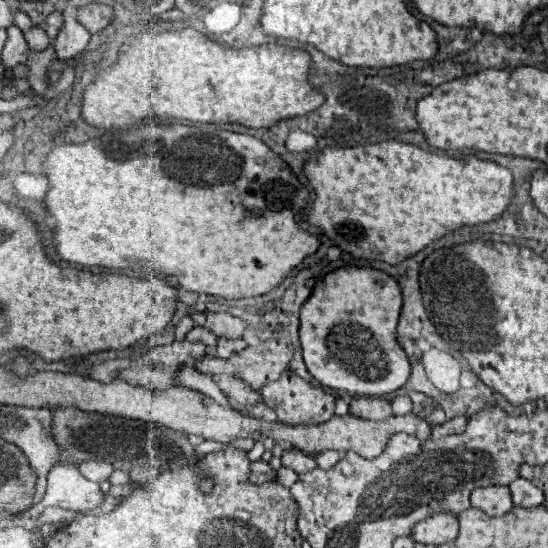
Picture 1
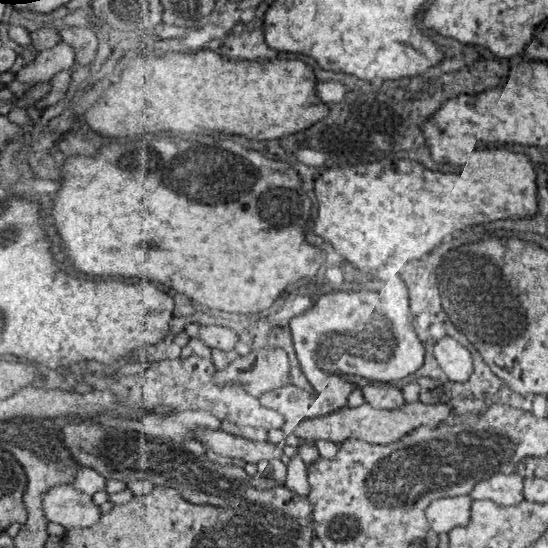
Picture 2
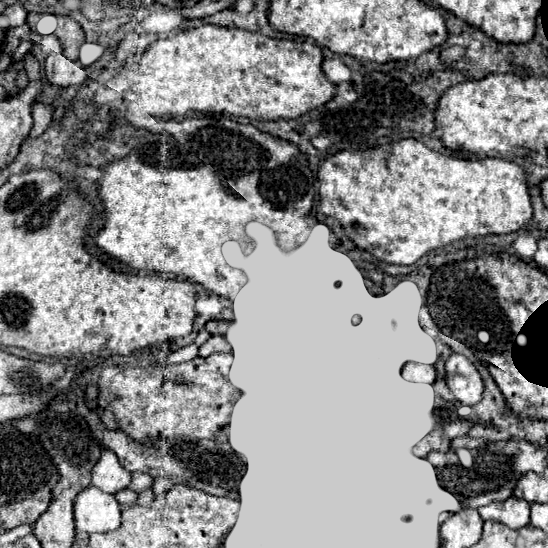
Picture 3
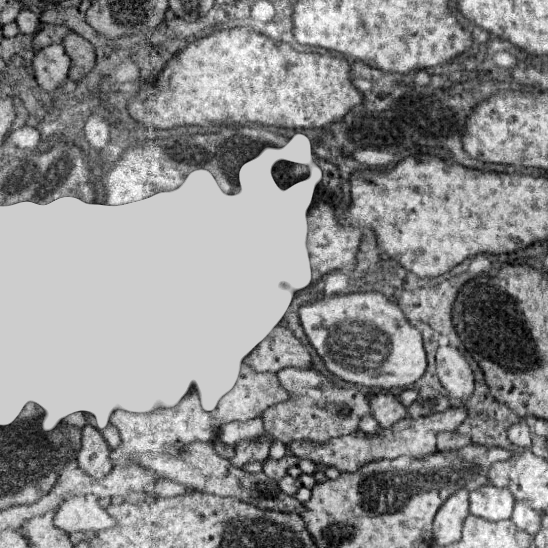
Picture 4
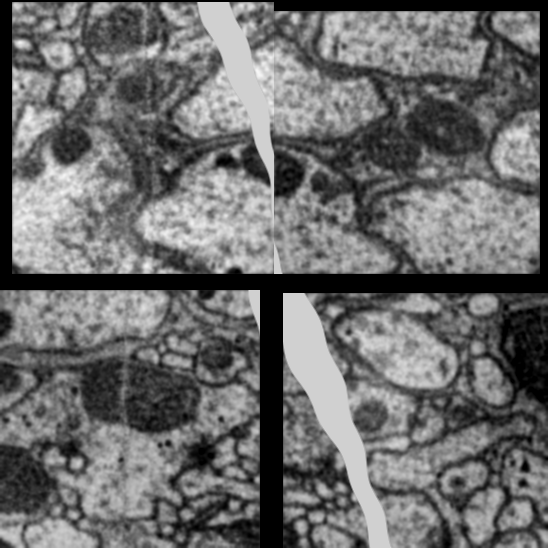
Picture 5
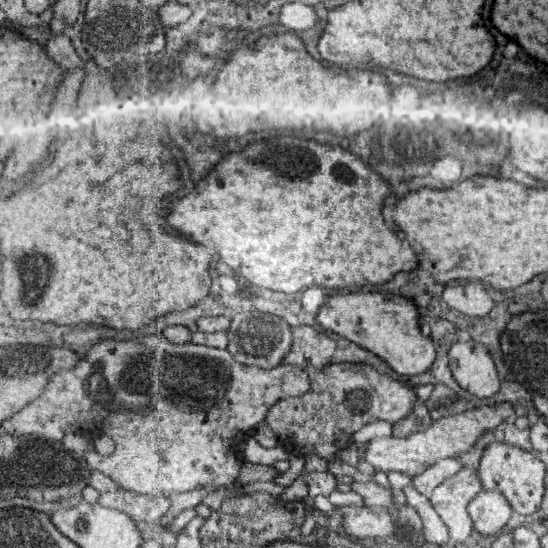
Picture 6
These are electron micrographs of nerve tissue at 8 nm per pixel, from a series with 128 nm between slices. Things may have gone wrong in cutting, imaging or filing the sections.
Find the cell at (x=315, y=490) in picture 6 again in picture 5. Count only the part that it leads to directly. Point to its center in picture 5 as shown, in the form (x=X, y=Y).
(x=200, y=480)

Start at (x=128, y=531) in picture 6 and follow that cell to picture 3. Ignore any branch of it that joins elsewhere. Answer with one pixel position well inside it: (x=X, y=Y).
(x=95, y=511)

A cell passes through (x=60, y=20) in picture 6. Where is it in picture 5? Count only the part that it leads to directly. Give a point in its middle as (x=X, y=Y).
(x=69, y=11)

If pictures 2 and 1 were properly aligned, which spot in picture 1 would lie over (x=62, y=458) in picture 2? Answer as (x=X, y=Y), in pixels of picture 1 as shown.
(x=70, y=446)

